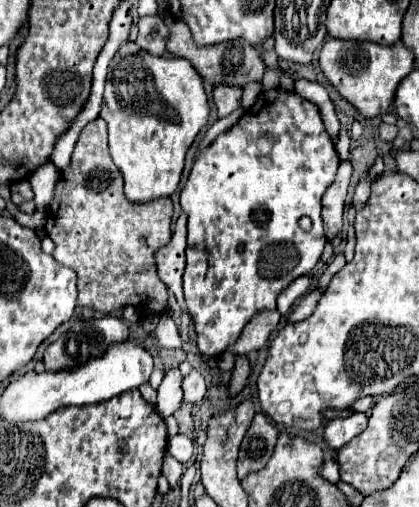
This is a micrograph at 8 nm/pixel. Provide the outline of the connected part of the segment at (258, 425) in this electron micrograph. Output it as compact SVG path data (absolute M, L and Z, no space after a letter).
M257 414L241 442L239 462L237 462L239 480L243 480L251 472L261 470L269 462L277 438L279 438L277 426L265 414Z

